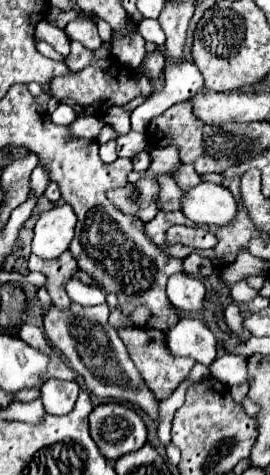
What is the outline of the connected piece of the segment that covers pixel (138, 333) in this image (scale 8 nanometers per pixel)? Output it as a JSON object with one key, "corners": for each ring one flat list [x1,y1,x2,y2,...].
{"corners":[[118,328,118,336,122,338,132,362,136,364,142,380,152,390,156,400,166,400,190,374,194,368,192,358,180,358,168,352,166,348,166,336,156,336,154,328]]}

